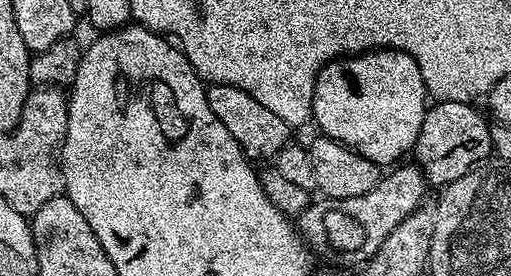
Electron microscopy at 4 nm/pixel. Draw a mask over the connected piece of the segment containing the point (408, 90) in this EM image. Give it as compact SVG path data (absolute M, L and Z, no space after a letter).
M379 49L363 51L360 55L348 55L334 59L316 76L312 93L312 123L318 126L323 136L356 153L368 157L368 161L379 165L397 164L411 154L418 139L420 125L428 110L428 96L420 65L408 53Z

